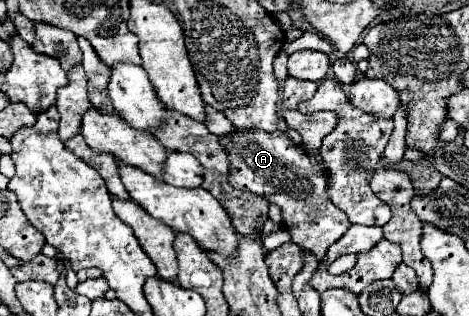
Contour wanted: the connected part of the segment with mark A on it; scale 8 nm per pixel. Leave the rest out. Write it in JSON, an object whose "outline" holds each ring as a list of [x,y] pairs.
{"outline":[[[237,128],[233,134],[219,136],[219,144],[229,154],[229,184],[235,190],[247,190],[257,196],[267,198],[269,202],[275,202],[281,208],[283,214],[283,226],[291,234],[291,242],[301,246],[303,250],[311,250],[317,260],[321,262],[333,242],[337,242],[351,226],[347,214],[339,210],[331,198],[327,196],[327,174],[323,166],[315,160],[315,156],[301,152],[297,144],[293,144],[285,132],[265,132],[265,130],[251,130],[251,128]]]}

